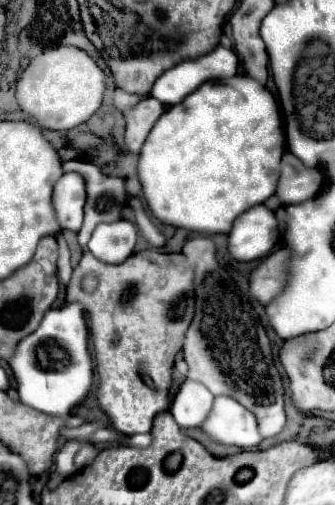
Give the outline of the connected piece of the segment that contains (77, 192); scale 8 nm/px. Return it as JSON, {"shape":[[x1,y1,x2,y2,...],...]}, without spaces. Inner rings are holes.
{"shape":[[65,173,53,191,53,207,61,229,79,231,85,207,85,179,77,173]]}

